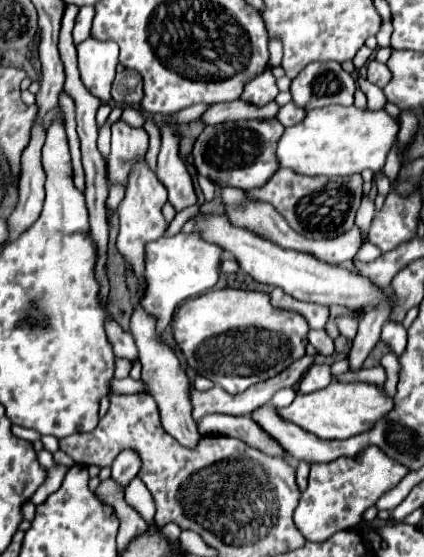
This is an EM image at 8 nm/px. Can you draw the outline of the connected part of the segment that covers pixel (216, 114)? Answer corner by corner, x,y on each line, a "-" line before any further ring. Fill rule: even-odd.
235,99
231,103
217,103
213,105
203,117
201,121
205,125
217,125
217,123
225,123
225,121
239,121
239,119
271,119
275,117
279,111
279,105
275,101
263,105
263,107
255,107
255,105
247,105
241,99

